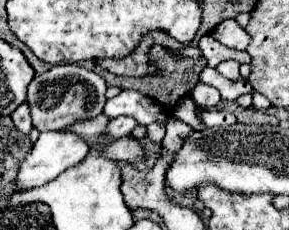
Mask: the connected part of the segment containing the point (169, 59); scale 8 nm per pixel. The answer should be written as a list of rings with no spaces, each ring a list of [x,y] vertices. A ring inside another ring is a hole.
[[[153,47],[151,51],[151,57],[153,61],[159,65],[159,75],[147,75],[147,77],[133,77],[133,81],[129,81],[129,77],[119,77],[119,75],[113,75],[105,69],[97,69],[95,61],[83,61],[81,67],[89,69],[89,71],[95,71],[99,73],[109,87],[121,87],[121,89],[135,89],[135,91],[141,91],[145,95],[149,95],[151,99],[155,99],[157,103],[161,103],[167,111],[173,111],[175,109],[175,103],[183,97],[191,97],[191,91],[193,87],[199,83],[199,73],[207,67],[207,59],[201,57],[201,59],[191,59],[191,57],[181,57],[181,55],[173,55],[169,53],[167,49],[163,47]]]

